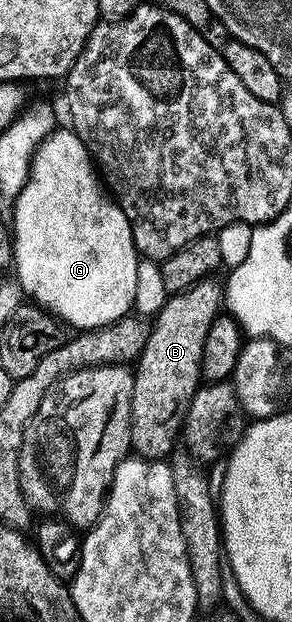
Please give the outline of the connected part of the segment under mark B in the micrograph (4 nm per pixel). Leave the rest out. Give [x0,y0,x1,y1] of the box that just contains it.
[130,279,224,461]

